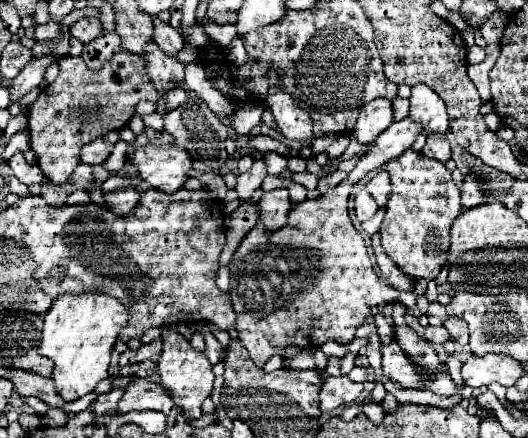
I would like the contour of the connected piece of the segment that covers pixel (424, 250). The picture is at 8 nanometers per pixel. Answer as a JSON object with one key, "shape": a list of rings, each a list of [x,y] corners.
{"shape":[[[413,148],[405,150],[395,160],[383,166],[391,178],[391,196],[385,206],[385,220],[381,224],[381,246],[385,254],[409,278],[433,280],[447,260],[449,230],[461,212],[459,188],[443,162],[427,158]]]}

